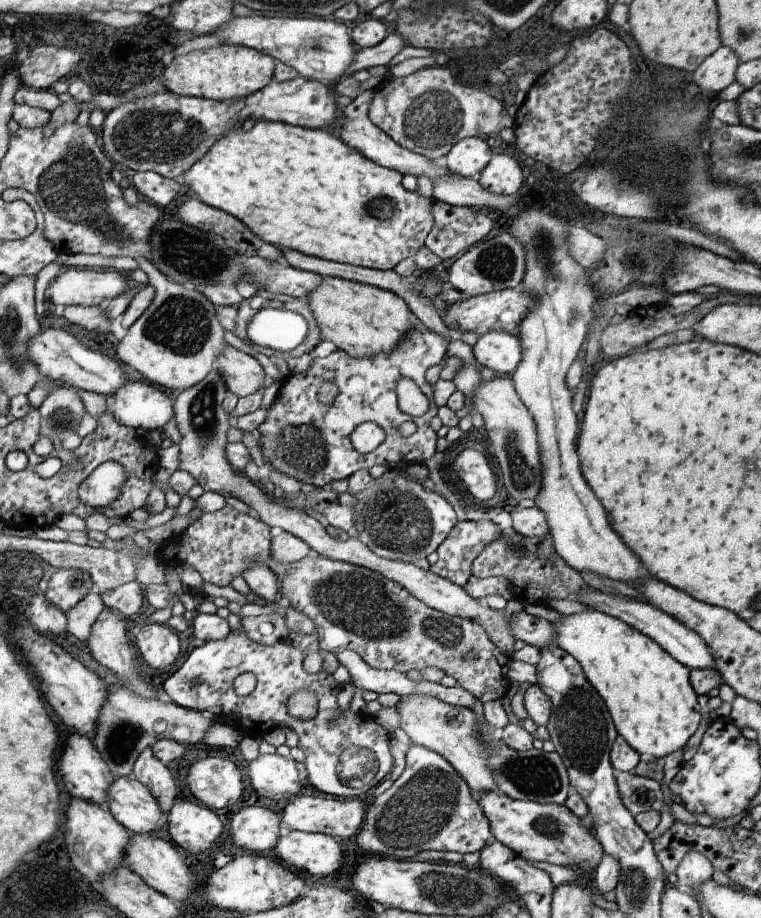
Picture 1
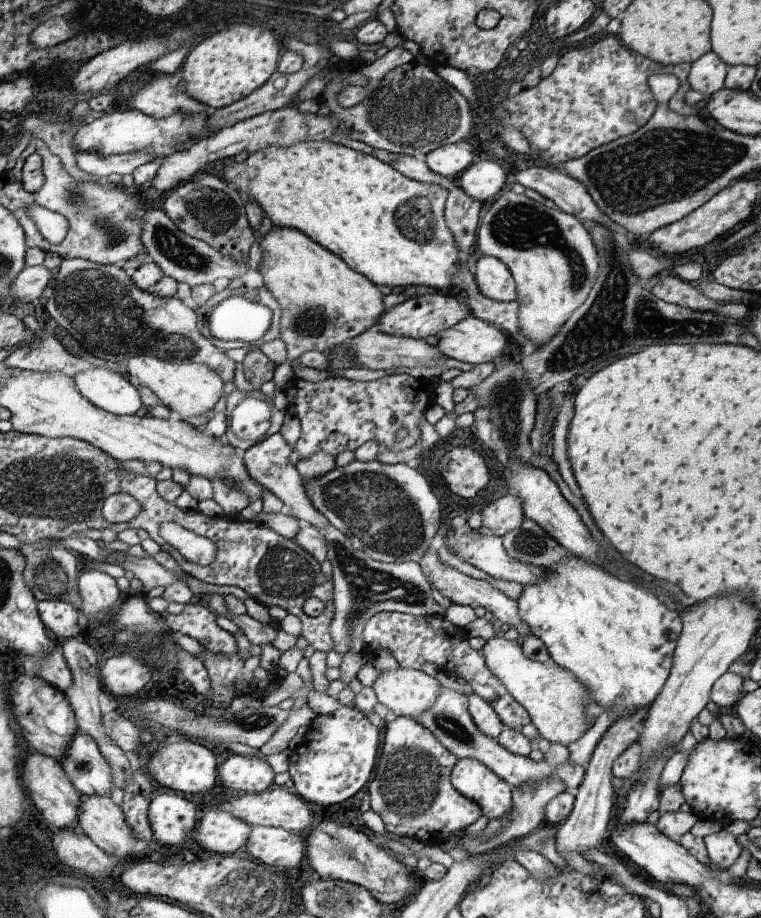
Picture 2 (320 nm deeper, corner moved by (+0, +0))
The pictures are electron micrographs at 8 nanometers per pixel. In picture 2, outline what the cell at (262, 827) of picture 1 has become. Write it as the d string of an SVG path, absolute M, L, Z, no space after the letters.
M214 807L199 817L195 840L206 850L234 854L245 850L251 828L232 813Z

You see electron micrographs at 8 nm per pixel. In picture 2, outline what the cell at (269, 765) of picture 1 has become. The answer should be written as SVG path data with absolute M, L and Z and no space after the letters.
M233 755L218 768L218 776L228 789L247 793L264 792L274 786L274 770L256 755Z

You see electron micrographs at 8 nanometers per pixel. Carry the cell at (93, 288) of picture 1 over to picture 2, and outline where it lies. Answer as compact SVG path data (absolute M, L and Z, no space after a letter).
M46 266L26 267L14 278L14 284L10 286L11 301L36 303L48 288L52 277L53 273Z

